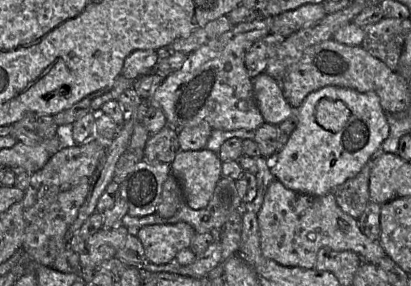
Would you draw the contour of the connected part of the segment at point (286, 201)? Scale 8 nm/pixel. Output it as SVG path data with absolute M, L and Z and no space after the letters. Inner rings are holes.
M274 180L267 189L257 217L262 254L283 266L315 269L318 251L323 247L353 251L373 264L386 256L379 240L370 239L360 230L358 220L342 211L333 193L323 196L304 194Z

